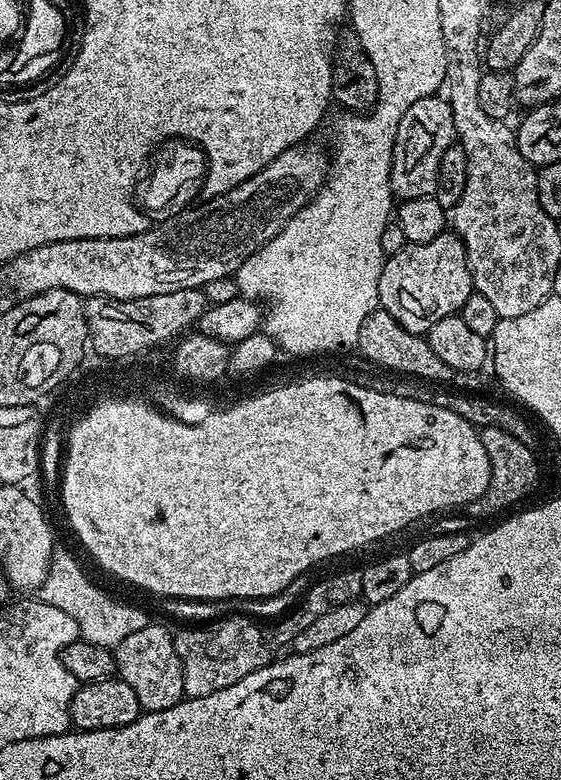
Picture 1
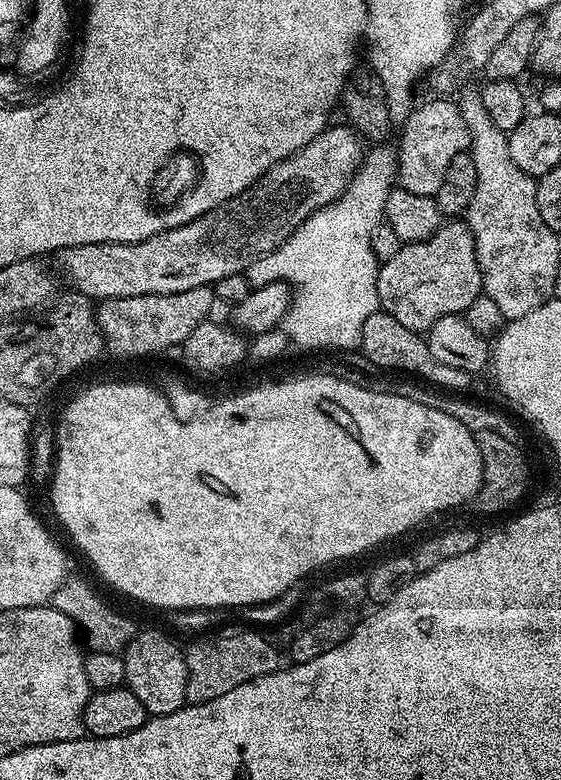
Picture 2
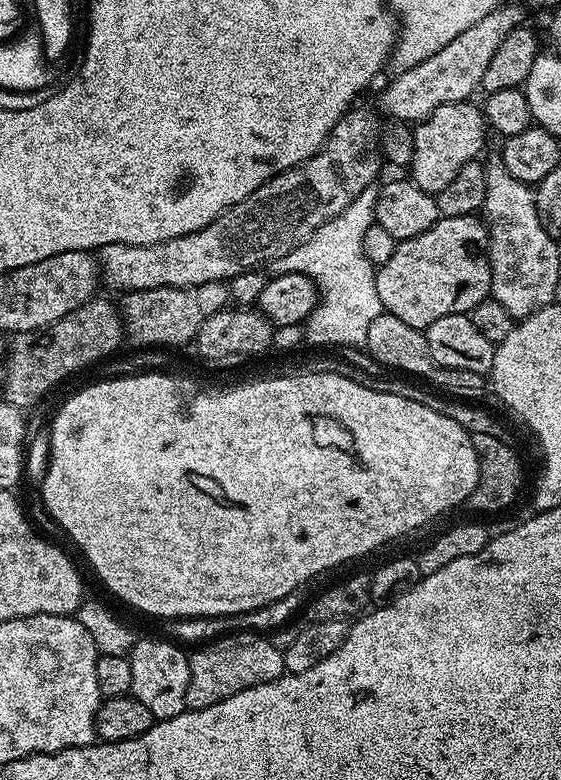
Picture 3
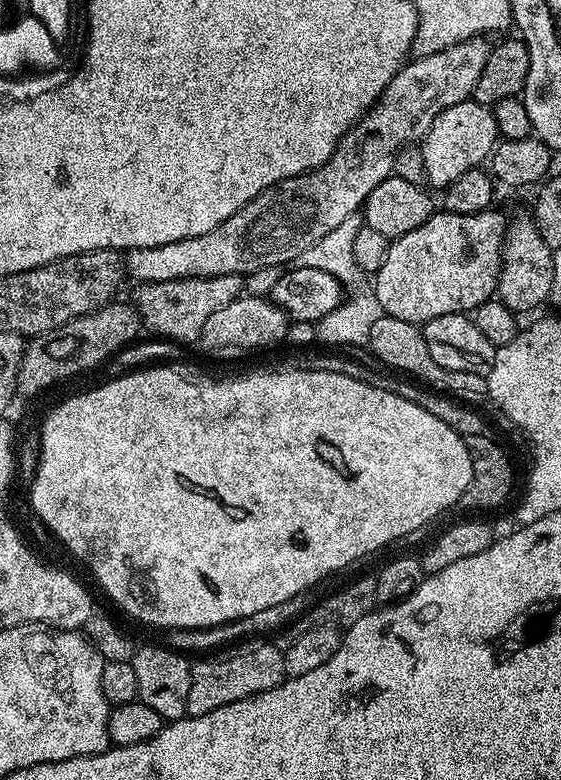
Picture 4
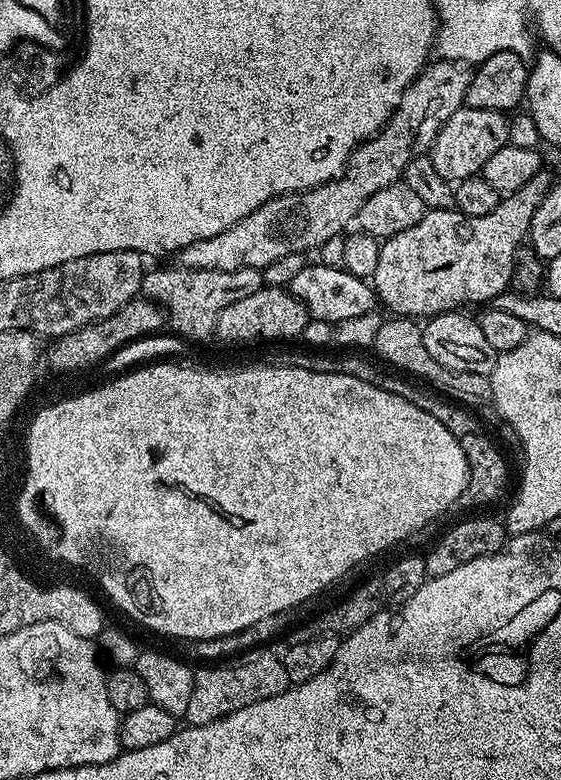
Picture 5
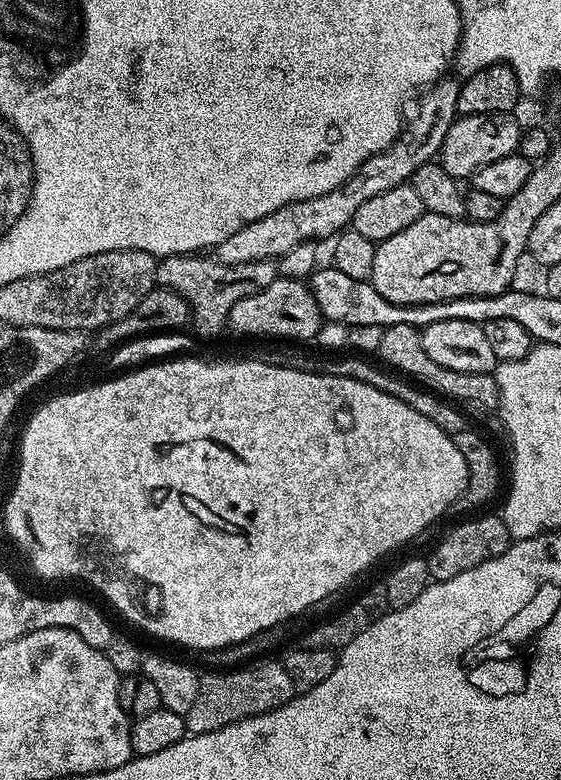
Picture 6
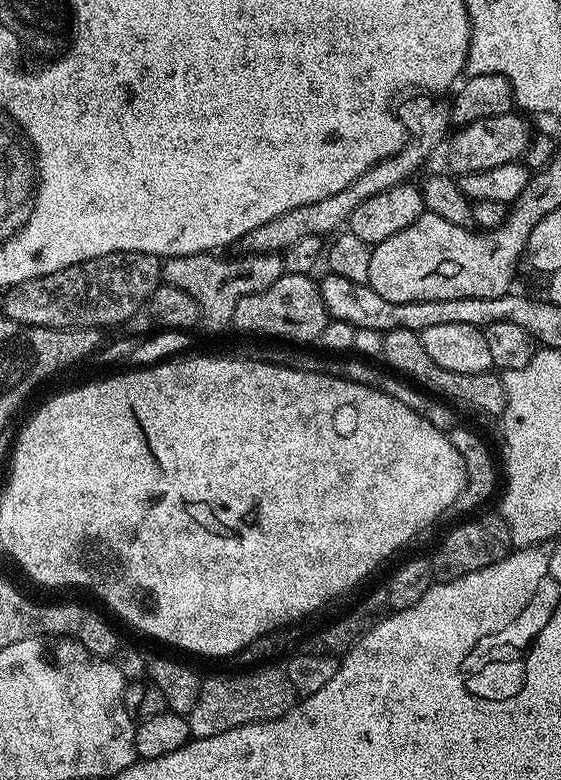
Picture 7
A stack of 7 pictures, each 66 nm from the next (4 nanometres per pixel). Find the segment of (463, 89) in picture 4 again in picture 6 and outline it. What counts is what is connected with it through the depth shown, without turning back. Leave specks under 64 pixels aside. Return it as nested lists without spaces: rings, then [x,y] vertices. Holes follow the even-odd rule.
[[[441,78],[423,93],[424,101],[420,104],[420,117],[416,120],[416,129],[412,132],[412,140],[401,138],[386,152],[374,154],[352,175],[341,188],[330,190],[330,194],[322,194],[318,198],[310,198],[302,202],[294,202],[290,206],[282,206],[282,210],[274,210],[274,214],[266,214],[266,218],[258,218],[258,222],[250,222],[238,230],[238,234],[230,234],[214,249],[215,259],[223,264],[241,264],[255,260],[272,260],[286,254],[286,250],[294,250],[302,242],[327,241],[345,231],[354,218],[354,210],[374,198],[374,194],[382,194],[382,190],[394,190],[394,186],[411,181],[414,170],[418,166],[429,163],[439,153],[442,142],[450,130],[450,126],[458,118],[458,94],[461,81]]]

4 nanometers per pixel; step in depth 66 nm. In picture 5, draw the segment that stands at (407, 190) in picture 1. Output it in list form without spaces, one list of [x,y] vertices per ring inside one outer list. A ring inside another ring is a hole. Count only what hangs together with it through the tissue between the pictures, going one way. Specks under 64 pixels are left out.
[[[467,106],[459,108],[442,126],[442,130],[436,135],[436,141],[432,143],[430,155],[434,162],[434,170],[442,178],[450,182],[459,182],[471,176],[481,175],[490,162],[490,157],[498,154],[508,142],[509,117],[503,112],[494,110],[478,110]]]

